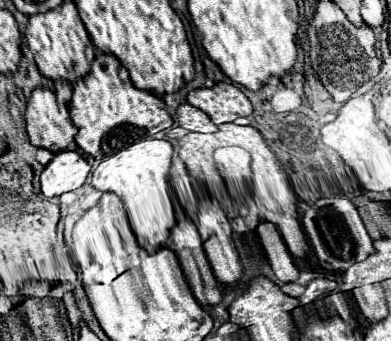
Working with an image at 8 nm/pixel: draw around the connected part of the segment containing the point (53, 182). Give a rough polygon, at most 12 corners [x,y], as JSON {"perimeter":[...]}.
{"perimeter":[[56,153],[40,175],[42,195],[60,197],[86,183],[90,163]]}

